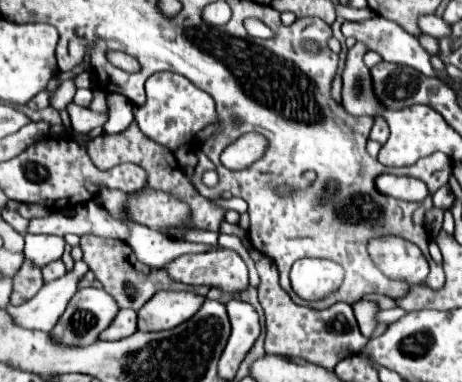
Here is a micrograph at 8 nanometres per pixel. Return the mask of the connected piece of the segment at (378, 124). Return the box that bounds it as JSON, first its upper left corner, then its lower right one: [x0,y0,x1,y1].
[370,116,388,144]

